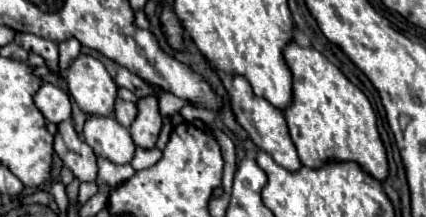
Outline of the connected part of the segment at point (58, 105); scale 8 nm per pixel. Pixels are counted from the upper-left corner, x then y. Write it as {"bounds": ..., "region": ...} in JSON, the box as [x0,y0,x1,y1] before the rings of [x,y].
{"bounds":[34,81,72,123],"region":[[[44,81],[40,85],[40,89],[34,95],[34,103],[40,109],[40,113],[52,123],[60,123],[72,117],[72,103],[68,93],[52,83]]]}

